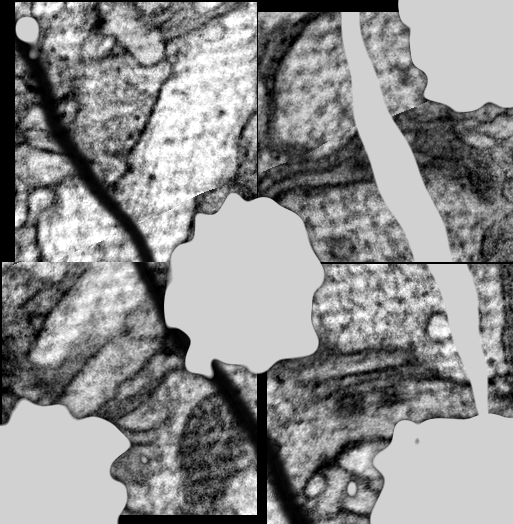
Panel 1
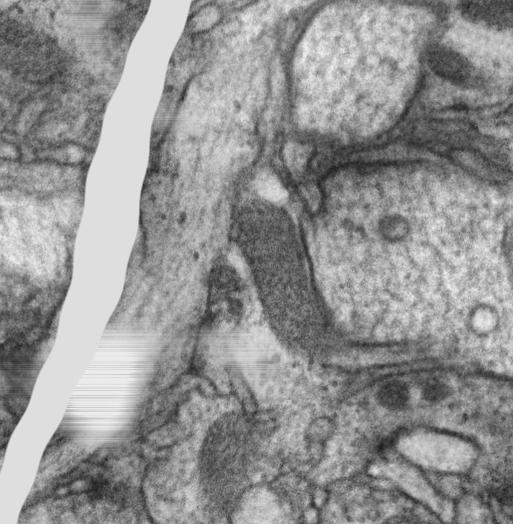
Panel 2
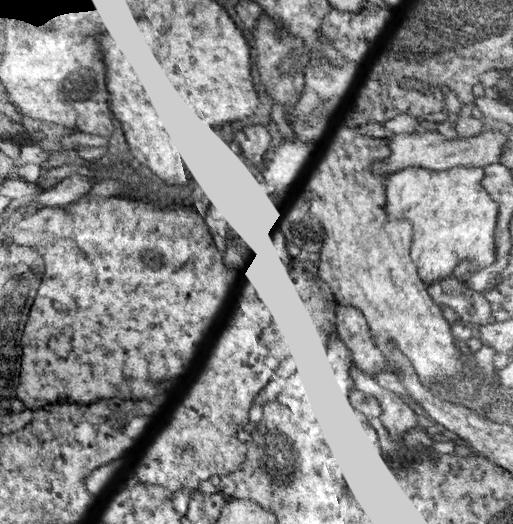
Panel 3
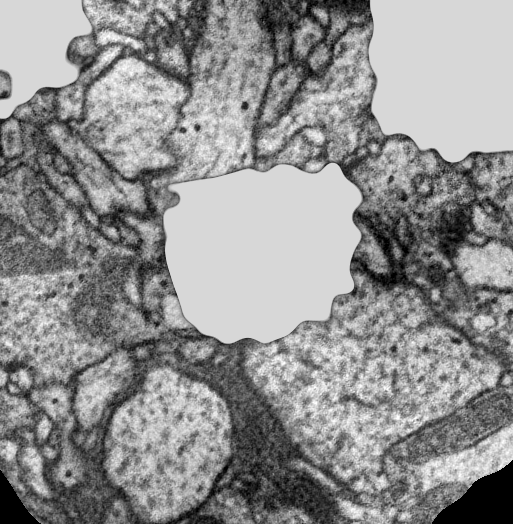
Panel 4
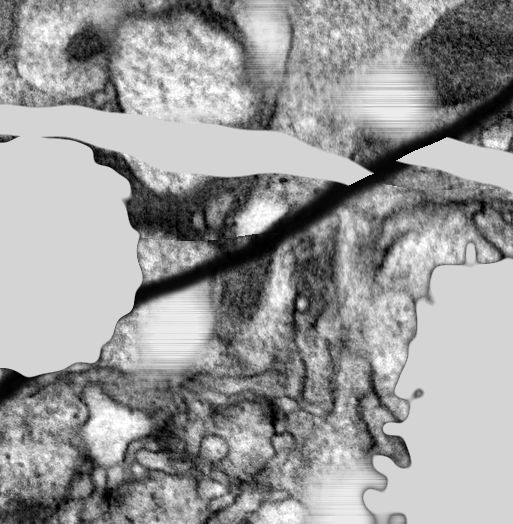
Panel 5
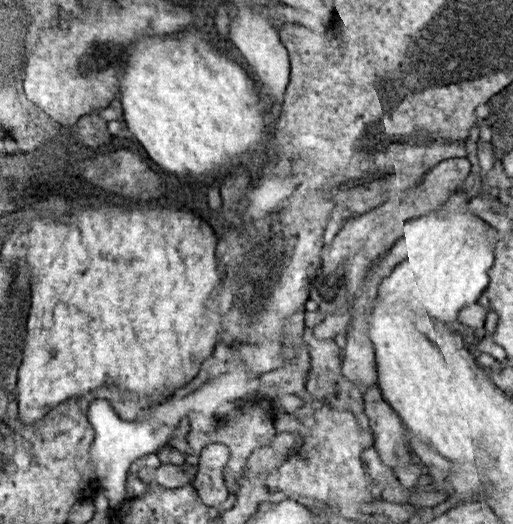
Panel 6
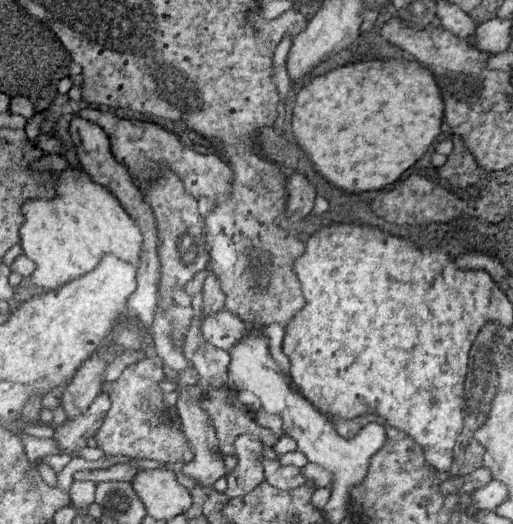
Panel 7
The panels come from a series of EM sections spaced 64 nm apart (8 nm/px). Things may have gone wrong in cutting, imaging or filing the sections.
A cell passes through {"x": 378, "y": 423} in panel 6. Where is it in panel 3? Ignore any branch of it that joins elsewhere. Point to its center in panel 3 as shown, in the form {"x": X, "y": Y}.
{"x": 351, "y": 326}

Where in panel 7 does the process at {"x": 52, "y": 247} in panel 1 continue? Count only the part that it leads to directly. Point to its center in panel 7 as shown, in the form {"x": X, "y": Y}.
{"x": 64, "y": 237}

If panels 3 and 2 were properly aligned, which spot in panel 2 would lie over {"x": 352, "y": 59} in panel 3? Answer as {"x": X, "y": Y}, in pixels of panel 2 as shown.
{"x": 202, "y": 76}

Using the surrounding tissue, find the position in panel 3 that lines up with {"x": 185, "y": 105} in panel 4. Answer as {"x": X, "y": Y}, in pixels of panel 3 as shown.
{"x": 415, "y": 277}

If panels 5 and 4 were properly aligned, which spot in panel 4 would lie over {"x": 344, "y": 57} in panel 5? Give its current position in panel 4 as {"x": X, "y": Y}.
{"x": 62, "y": 319}

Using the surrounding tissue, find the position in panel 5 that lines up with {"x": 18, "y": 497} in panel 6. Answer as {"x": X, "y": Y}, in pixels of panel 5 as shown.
{"x": 12, "y": 469}

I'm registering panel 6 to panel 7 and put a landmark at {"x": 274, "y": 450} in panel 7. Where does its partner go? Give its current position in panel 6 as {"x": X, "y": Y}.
{"x": 191, "y": 452}

